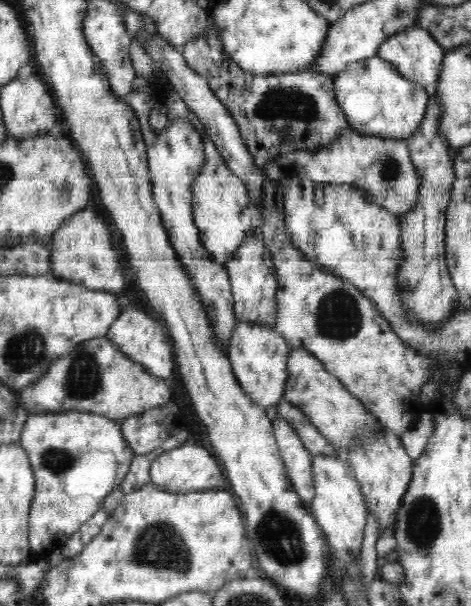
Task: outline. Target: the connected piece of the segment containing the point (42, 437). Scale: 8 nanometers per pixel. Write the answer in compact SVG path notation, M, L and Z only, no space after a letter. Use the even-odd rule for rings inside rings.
M70 410L29 413L18 440L31 458L35 473L35 495L29 516L28 542L31 550L48 558L54 550L61 549L85 521L96 514L97 509L104 504L105 497L124 480L136 455L123 436L120 422L94 412Z

